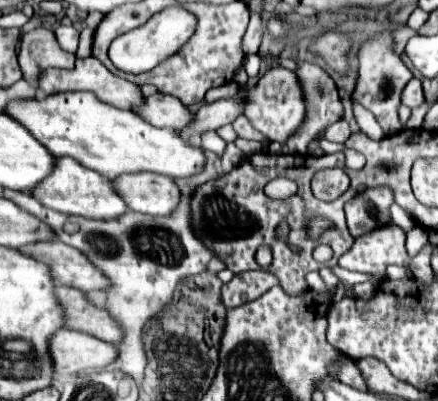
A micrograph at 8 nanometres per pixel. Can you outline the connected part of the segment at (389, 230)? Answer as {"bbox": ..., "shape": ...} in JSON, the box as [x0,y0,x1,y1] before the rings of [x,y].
{"bbox":[337,224,409,274],"shape":[[[397,224],[377,226],[375,230],[355,238],[353,246],[339,258],[337,266],[365,274],[385,274],[389,264],[407,266],[409,254],[405,248],[405,230]]]}

